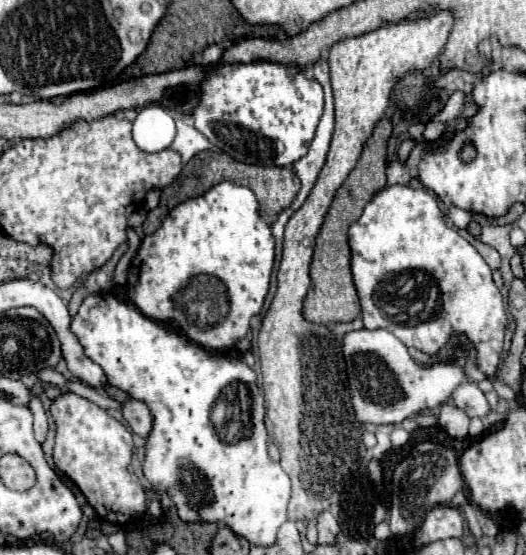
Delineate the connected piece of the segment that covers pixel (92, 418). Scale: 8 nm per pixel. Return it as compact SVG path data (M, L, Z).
M71 391L55 397L49 411L57 427L55 465L81 489L87 503L103 521L117 525L137 521L145 513L145 491L139 479L129 473L133 455L131 431L93 401Z

